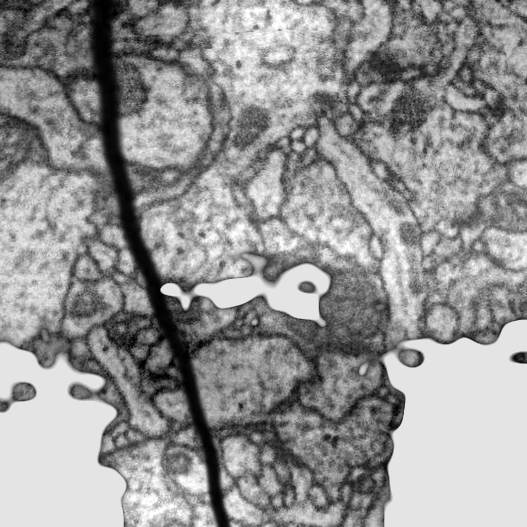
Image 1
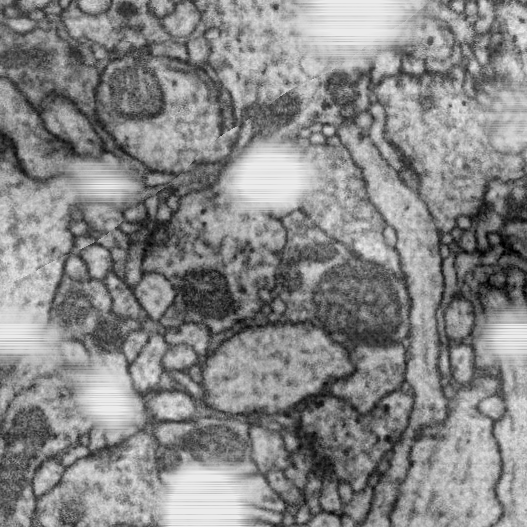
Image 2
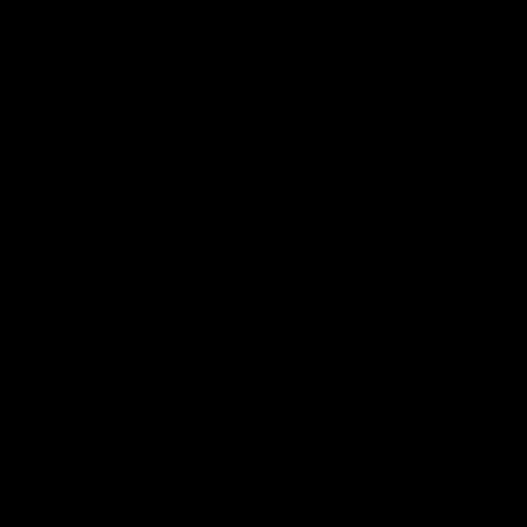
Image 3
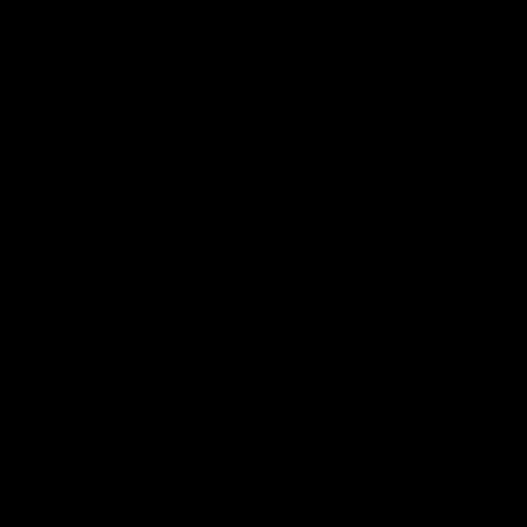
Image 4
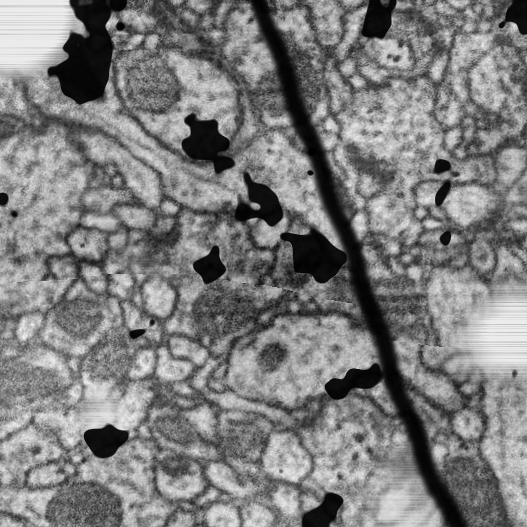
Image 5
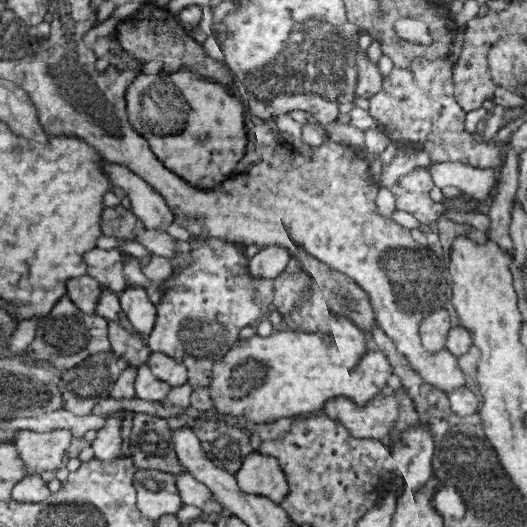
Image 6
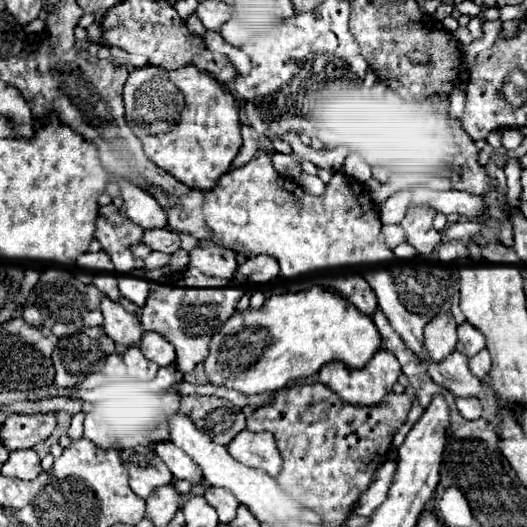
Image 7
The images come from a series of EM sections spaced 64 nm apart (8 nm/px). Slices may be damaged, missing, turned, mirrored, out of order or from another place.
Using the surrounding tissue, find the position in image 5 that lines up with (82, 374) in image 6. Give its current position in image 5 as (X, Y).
(96, 357)

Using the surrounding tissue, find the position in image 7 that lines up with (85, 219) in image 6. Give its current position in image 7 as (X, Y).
(77, 220)

